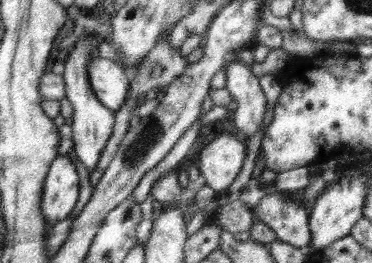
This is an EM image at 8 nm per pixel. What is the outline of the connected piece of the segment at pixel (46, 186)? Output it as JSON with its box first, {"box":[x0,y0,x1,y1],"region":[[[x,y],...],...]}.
{"box":[41,155,79,227],"region":[[[59,155],[49,167],[43,183],[41,212],[49,227],[65,221],[79,198],[79,175],[73,161]]]}

